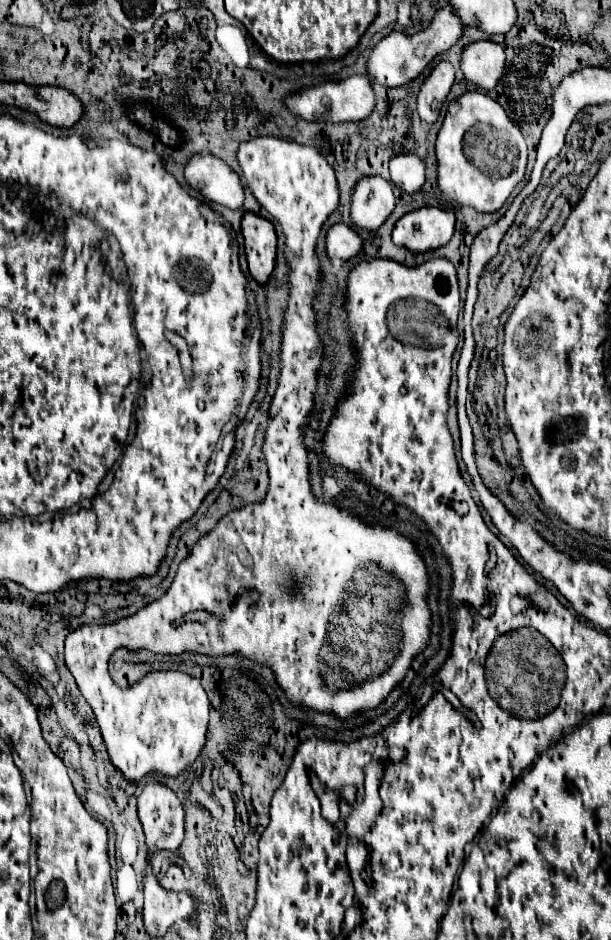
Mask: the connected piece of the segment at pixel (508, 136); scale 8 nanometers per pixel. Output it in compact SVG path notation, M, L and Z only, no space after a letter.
M464 92L450 102L436 138L438 190L452 202L476 212L496 212L524 178L526 144L520 128L510 122L500 104L482 92Z

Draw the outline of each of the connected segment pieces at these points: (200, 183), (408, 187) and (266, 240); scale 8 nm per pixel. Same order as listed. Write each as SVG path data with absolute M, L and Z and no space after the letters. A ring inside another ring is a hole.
M194 154L186 160L184 178L202 198L238 210L244 202L244 188L238 174L212 154Z
M396 154L390 160L390 178L392 184L406 192L416 192L422 188L426 176L424 176L424 164L414 154Z
M244 212L242 216L242 236L244 236L244 250L246 260L250 266L250 276L266 284L276 260L276 230L272 222L260 218L252 212Z

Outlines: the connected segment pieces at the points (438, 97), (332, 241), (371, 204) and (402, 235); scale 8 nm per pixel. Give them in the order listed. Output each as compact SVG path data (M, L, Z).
M438 62L418 92L418 116L422 122L434 124L440 108L454 84L454 68L450 62Z
M334 224L326 234L326 254L330 260L350 260L362 250L362 240L354 228L346 224Z
M364 176L354 184L350 200L350 220L362 232L372 232L382 226L382 222L394 210L392 184L380 176Z
M420 208L404 214L394 230L392 242L412 252L436 250L450 242L454 232L454 212L442 208Z

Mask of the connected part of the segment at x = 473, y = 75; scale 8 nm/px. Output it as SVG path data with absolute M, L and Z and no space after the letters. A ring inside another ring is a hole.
M492 40L470 42L462 50L462 72L472 84L492 90L504 72L504 48Z

